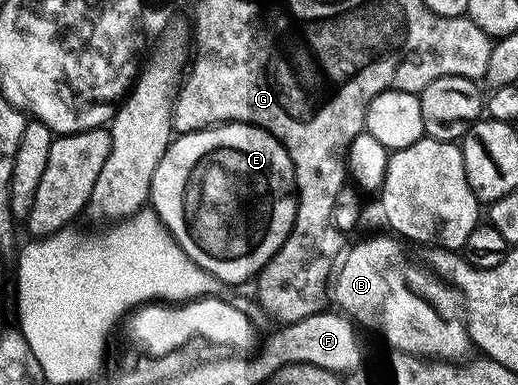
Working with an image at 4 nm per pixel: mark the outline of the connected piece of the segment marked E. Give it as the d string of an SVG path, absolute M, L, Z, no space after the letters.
M224 122L218 126L209 126L205 130L194 130L188 134L178 135L161 156L157 168L153 172L151 181L150 209L163 222L165 228L174 236L175 242L206 274L212 274L220 284L227 282L247 282L258 275L270 258L281 248L281 244L289 236L291 225L295 219L295 195L293 193L293 164L289 160L289 152L270 134L260 126L250 126L247 122Z

